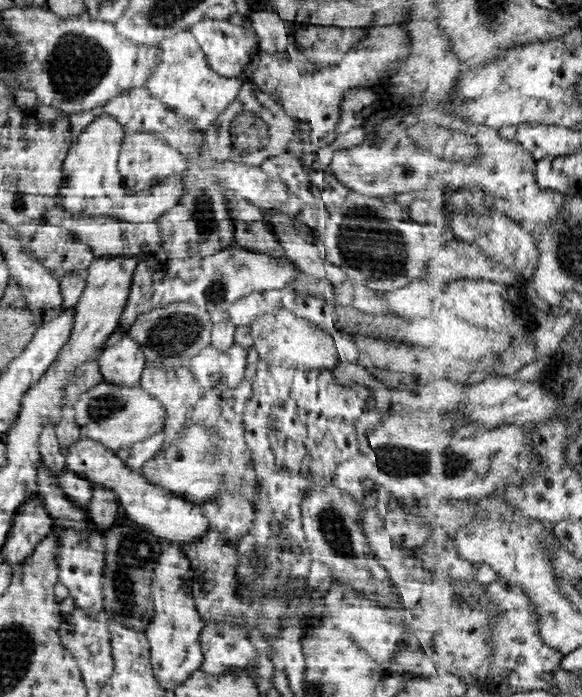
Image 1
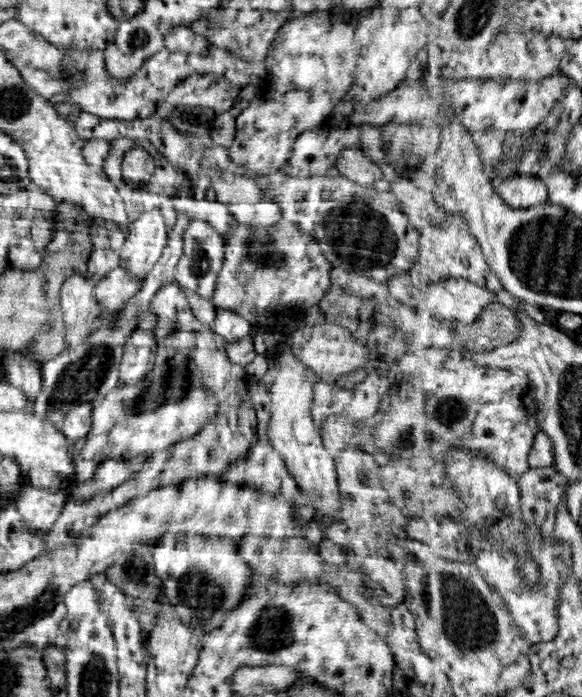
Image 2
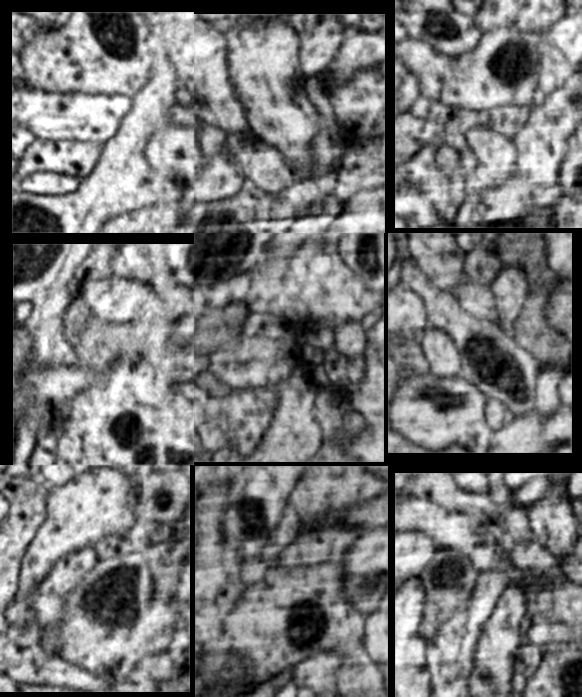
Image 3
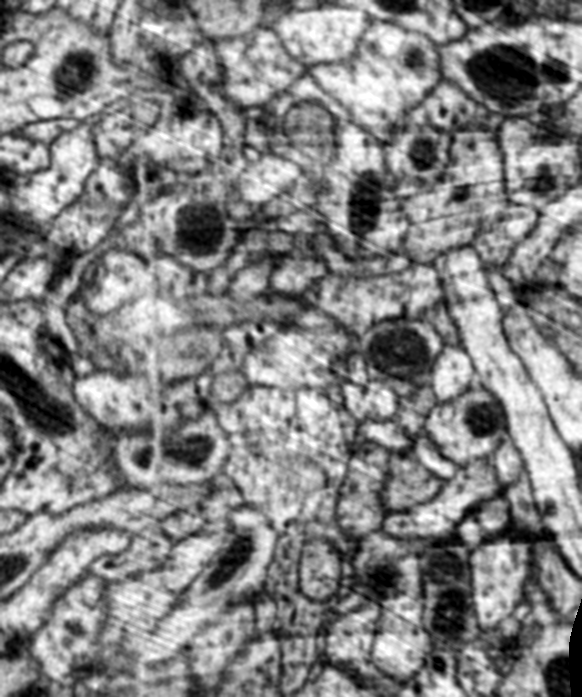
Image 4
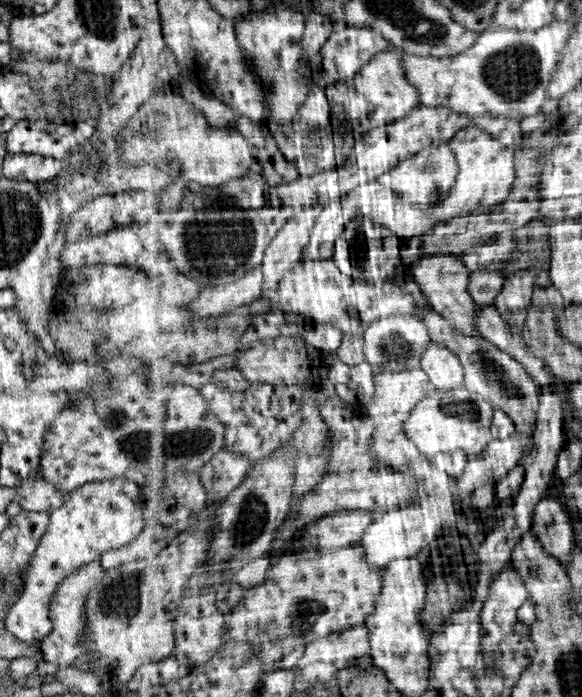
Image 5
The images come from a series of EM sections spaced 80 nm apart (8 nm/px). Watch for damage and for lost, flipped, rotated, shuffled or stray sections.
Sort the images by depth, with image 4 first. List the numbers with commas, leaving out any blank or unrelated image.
4, 1, 5, 3, 2

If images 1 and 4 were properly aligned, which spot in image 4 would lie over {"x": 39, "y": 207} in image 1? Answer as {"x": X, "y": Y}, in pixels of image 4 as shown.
{"x": 527, "y": 188}

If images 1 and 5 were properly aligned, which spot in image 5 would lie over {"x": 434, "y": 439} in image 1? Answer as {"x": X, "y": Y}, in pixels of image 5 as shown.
{"x": 158, "y": 421}

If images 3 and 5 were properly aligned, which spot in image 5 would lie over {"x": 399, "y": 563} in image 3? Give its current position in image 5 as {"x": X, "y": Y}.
{"x": 394, "y": 550}

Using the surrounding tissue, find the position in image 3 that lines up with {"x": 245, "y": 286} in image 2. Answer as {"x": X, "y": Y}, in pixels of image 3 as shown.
{"x": 327, "y": 290}

